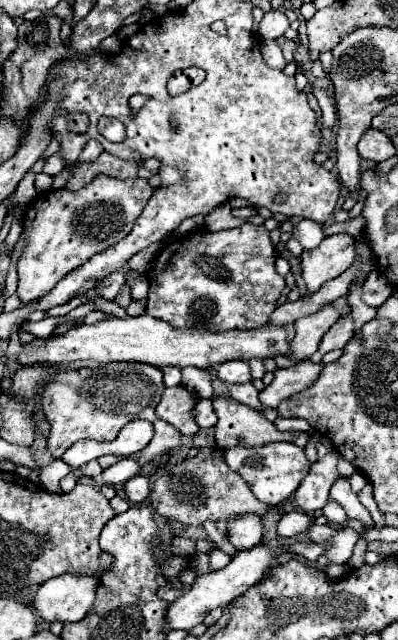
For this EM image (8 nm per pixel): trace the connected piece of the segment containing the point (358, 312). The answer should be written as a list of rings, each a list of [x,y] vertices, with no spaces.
[[[357,289],[349,295],[349,305],[351,305],[351,317],[355,321],[355,339],[361,341],[361,327],[375,317],[375,309],[367,307],[361,301],[361,289]]]

